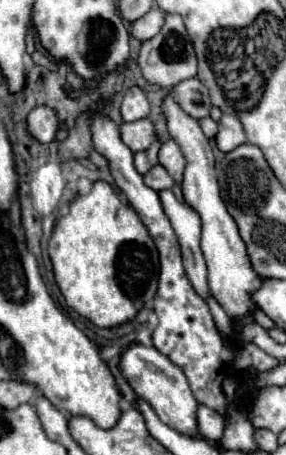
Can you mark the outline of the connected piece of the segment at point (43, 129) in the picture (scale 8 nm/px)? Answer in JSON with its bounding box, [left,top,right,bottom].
[28,107,58,143]

